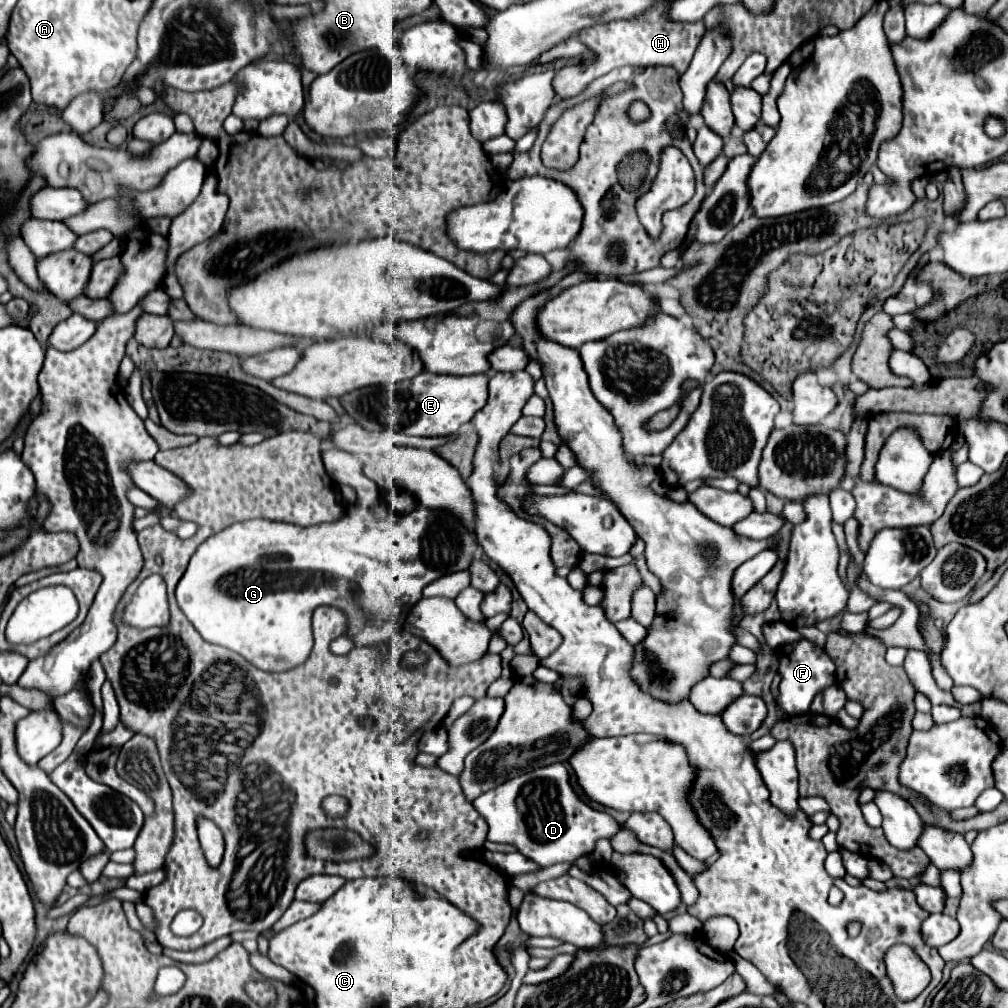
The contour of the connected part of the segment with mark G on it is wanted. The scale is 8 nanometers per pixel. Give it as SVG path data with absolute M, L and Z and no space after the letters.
M352 505L340 521L314 527L250 519L230 525L228 529L208 537L198 547L176 587L176 601L194 629L208 643L216 643L240 653L258 669L286 671L304 663L310 655L315 605L340 607L346 611L350 627L348 637L352 637L358 647L378 645L380 641L386 641L386 637L378 641L370 639L368 643L370 627L360 623L356 609L362 609L374 621L400 621L402 609L416 605L422 597L422 589L432 583L432 579L440 579L440 575L448 575L452 571L468 569L474 561L476 549L478 541L472 527L446 509L436 511L420 507L392 521L376 519L376 515L370 511Z

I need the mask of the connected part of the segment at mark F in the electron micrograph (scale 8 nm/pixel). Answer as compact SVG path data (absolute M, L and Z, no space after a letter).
M806 639L780 647L778 657L780 657L780 675L782 675L782 681L778 685L778 705L786 715L808 713L816 693L822 693L826 687L836 683L832 659L826 655L826 651L822 647L818 647Z

